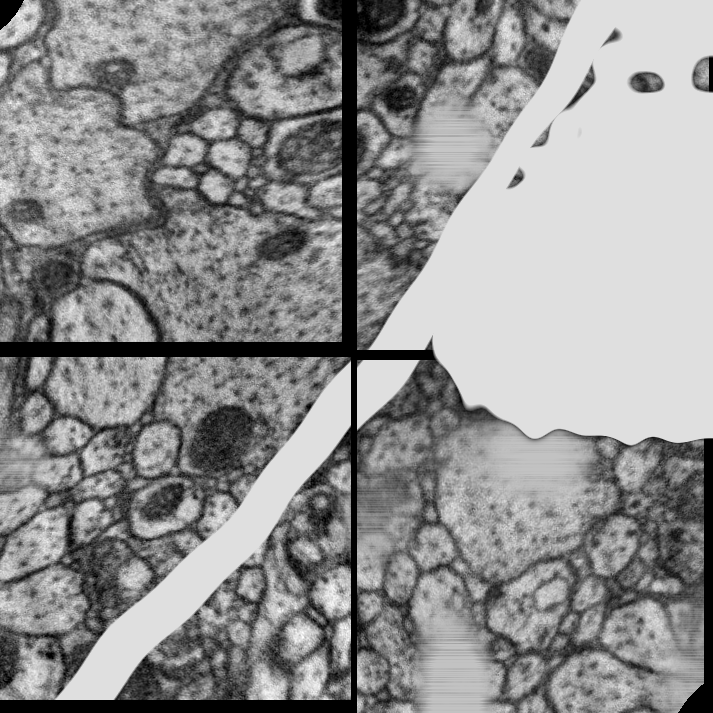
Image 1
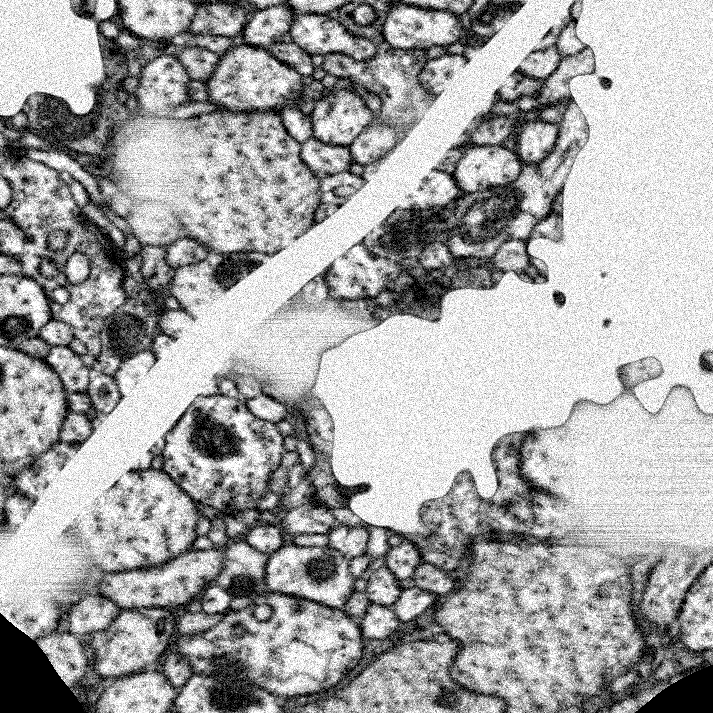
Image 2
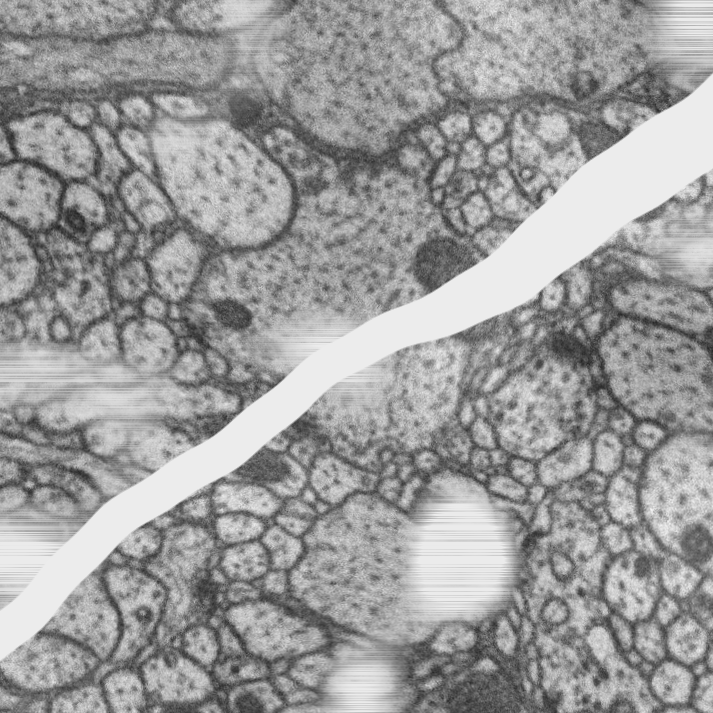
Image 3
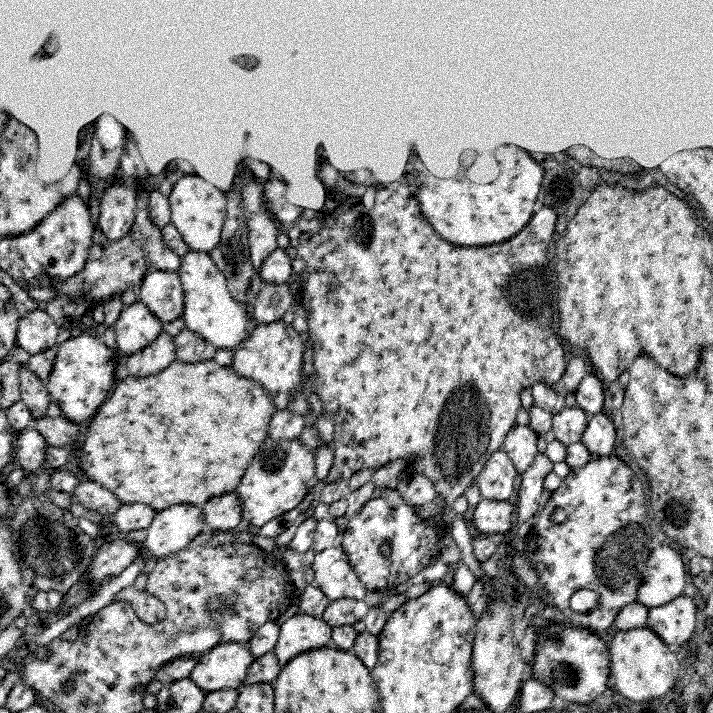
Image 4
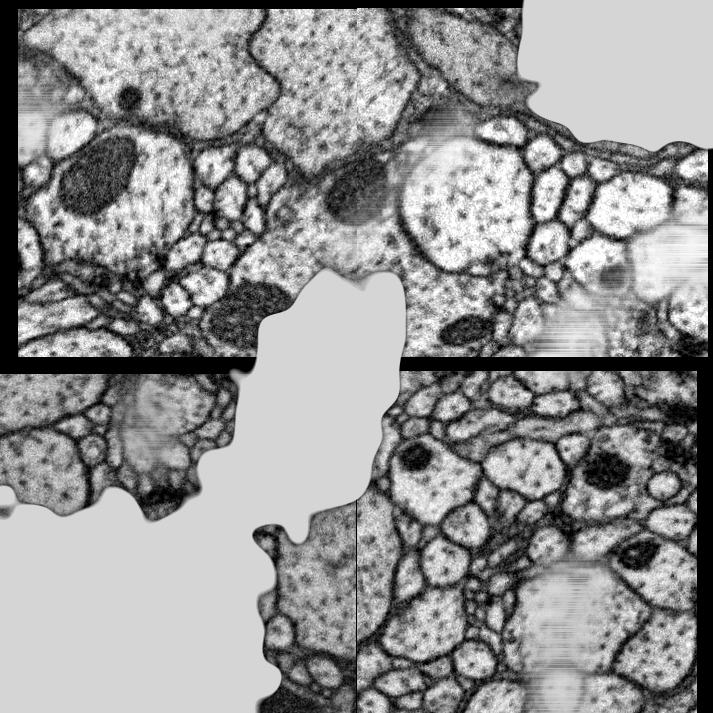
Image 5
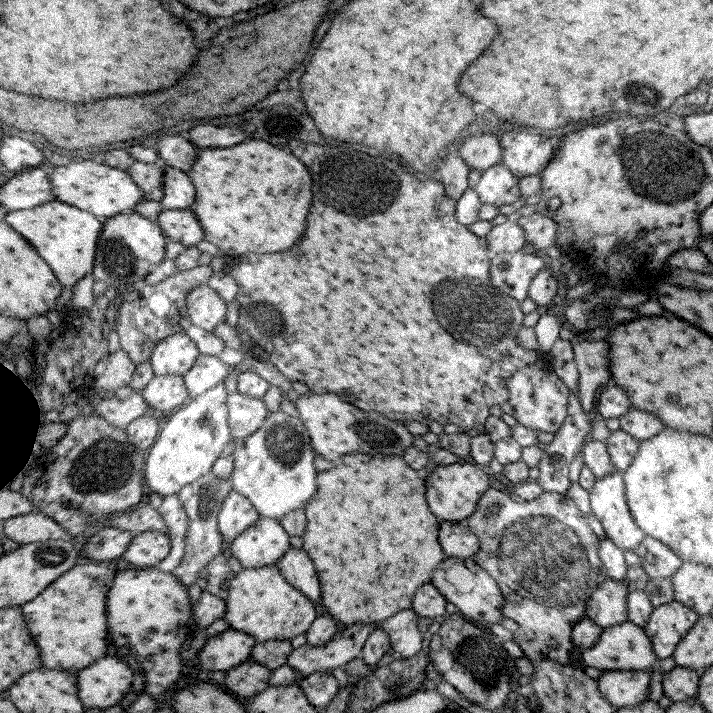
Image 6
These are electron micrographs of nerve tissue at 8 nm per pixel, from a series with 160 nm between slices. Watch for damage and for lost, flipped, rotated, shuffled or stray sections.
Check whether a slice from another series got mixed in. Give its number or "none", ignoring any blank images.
none

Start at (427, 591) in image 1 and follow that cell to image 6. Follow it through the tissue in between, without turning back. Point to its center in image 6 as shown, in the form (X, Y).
(266, 543)

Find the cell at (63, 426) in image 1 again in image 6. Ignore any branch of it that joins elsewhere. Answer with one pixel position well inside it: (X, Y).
(179, 188)

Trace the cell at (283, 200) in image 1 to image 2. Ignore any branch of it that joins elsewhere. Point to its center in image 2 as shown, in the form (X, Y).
(352, 542)

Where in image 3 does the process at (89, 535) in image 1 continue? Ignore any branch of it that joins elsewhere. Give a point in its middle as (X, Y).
(84, 208)

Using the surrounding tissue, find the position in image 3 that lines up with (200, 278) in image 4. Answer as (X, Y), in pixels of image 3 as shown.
(248, 496)

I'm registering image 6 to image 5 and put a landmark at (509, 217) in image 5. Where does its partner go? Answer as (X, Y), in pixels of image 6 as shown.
(207, 202)

